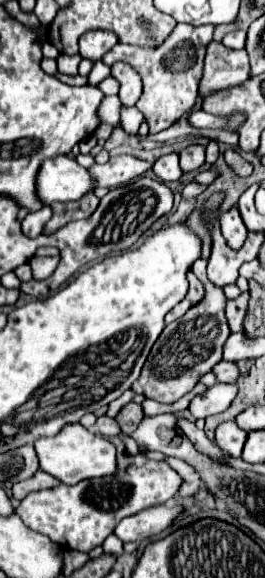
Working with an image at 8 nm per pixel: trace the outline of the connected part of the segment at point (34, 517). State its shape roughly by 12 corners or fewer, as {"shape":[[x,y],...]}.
{"shape":[[140,460],[30,492],[26,526],[90,552],[118,520],[172,500],[182,478]]}

